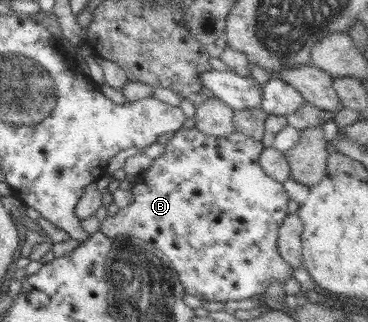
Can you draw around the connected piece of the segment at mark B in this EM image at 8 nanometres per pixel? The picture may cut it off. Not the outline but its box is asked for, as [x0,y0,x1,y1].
[101,126,294,303]

